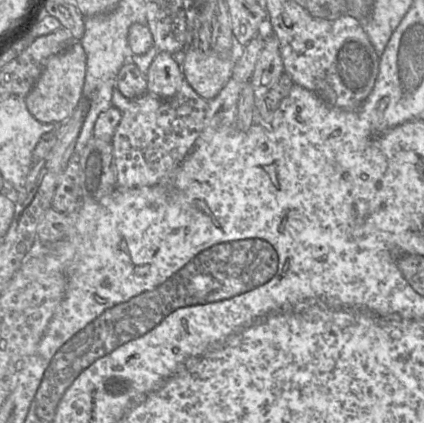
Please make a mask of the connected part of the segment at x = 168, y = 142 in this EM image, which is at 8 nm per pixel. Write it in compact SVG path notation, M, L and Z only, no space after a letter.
M185 79L171 99L163 100L146 92L131 100L128 108L122 112L122 118L112 138L117 187L130 189L153 186L176 170L195 146L204 126L207 105L208 101L201 98Z

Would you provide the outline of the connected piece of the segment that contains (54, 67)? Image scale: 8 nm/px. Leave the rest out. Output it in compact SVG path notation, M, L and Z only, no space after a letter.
M79 41L73 42L63 52L51 56L35 85L25 97L31 115L41 123L59 125L67 120L82 98L85 74L86 54Z

